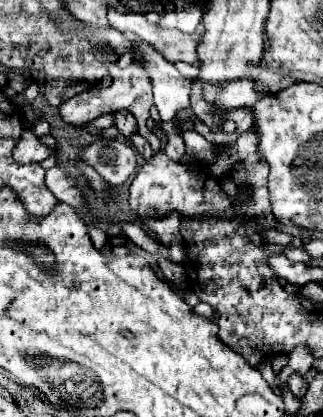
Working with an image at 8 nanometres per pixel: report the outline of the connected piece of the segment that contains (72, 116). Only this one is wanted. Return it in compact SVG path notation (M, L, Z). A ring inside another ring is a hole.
M112 63L112 65L108 65L108 69L110 69L112 85L106 87L104 91L92 87L92 89L88 89L88 91L80 93L80 95L74 95L74 97L68 99L66 103L62 103L62 105L60 105L60 115L62 115L62 119L64 119L66 123L70 123L70 125L80 127L80 125L88 123L88 121L92 121L92 119L96 119L96 117L100 117L100 115L104 115L104 113L114 113L114 111L126 109L126 111L130 111L130 113L136 117L136 121L138 121L138 125L140 125L140 131L142 131L144 137L150 141L154 154L158 153L160 141L156 139L156 135L152 135L152 131L146 129L146 121L148 121L148 117L150 117L150 107L152 107L152 103L154 103L154 101L152 101L152 87L150 87L150 77L148 77L148 73L146 73L142 67L138 67L138 65L130 65L130 67L126 67L126 69L120 69L120 67L114 67L114 63Z

